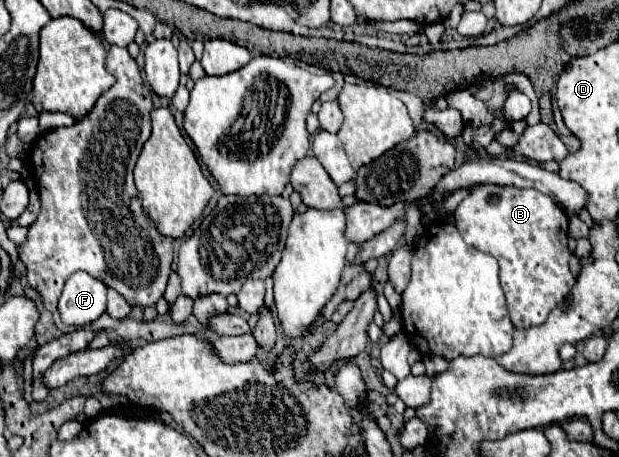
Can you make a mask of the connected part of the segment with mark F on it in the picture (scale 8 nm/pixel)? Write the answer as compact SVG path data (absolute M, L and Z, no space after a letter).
M86 271L72 273L60 295L58 311L64 325L90 325L106 311L106 285Z

